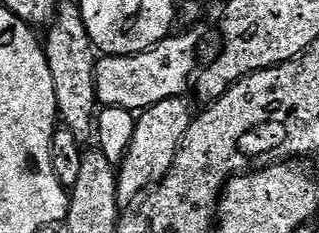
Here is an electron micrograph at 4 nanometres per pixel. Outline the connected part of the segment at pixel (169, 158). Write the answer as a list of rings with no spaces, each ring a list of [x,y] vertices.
[[[185,97],[160,100],[137,115],[132,132],[132,144],[117,167],[118,201],[122,204],[137,202],[139,197],[162,181],[176,160],[178,145],[184,140],[192,121],[190,106]]]

